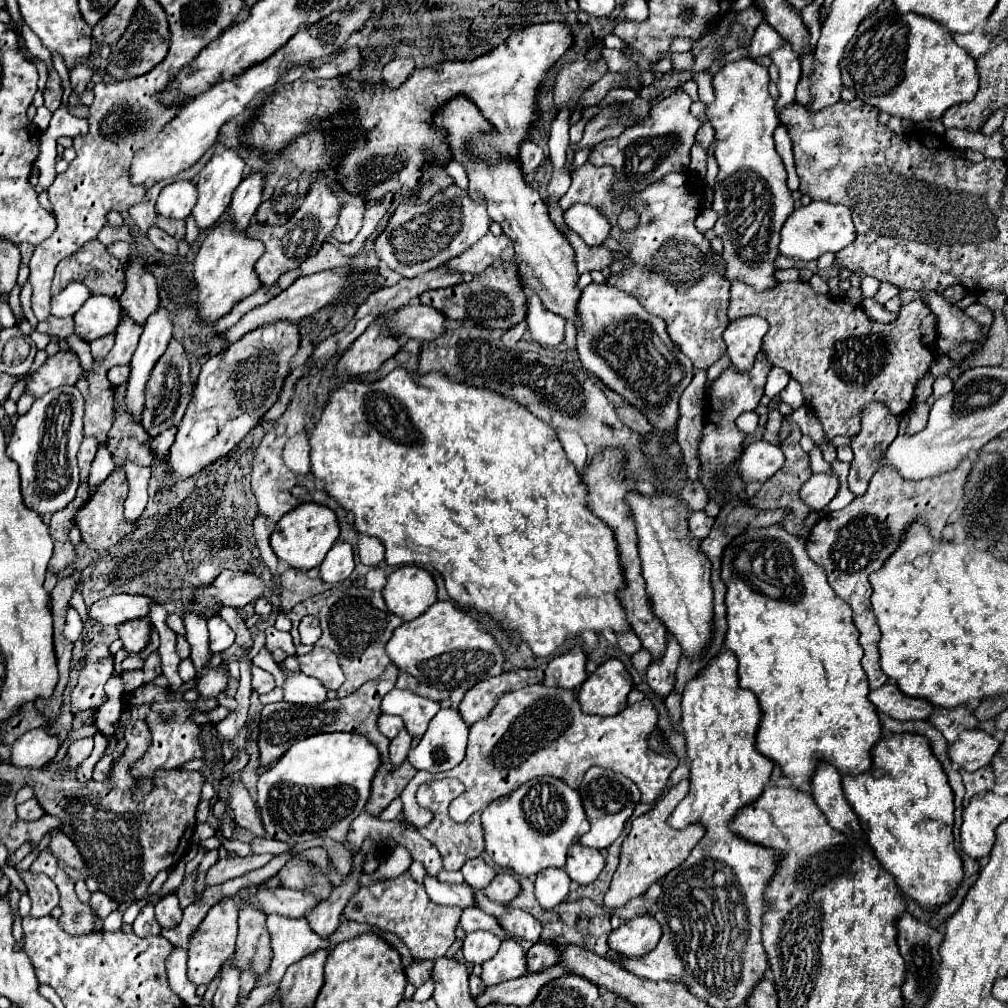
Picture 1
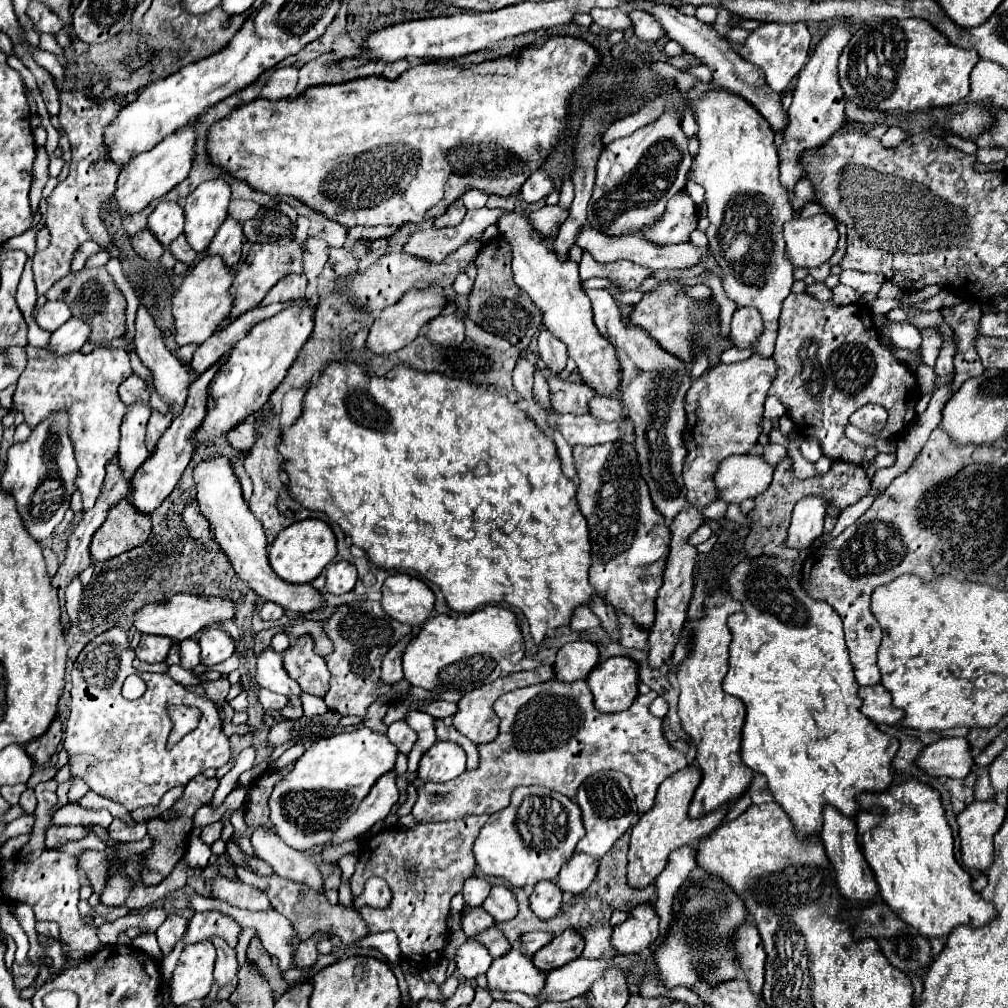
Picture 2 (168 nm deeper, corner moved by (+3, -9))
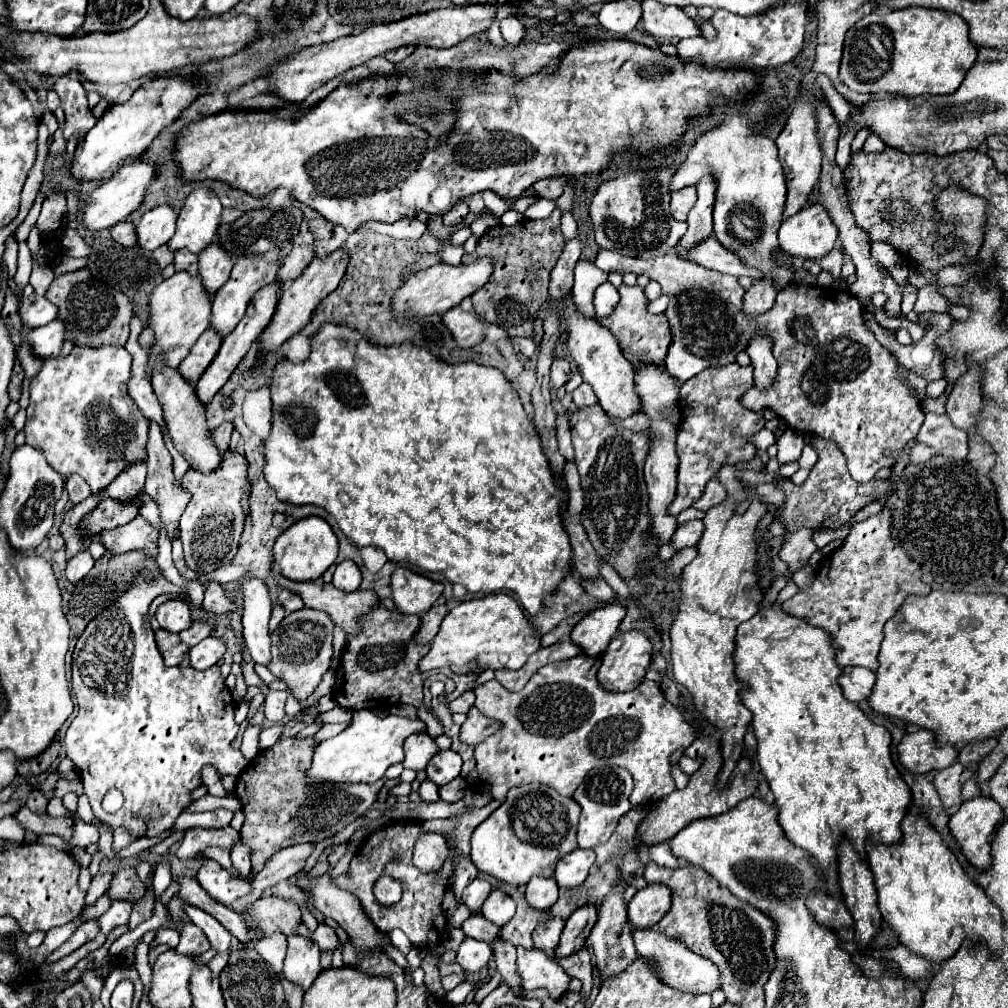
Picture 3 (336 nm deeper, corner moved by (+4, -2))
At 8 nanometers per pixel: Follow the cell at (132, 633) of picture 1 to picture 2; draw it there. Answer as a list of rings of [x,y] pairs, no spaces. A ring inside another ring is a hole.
[[[143,635],[137,647],[137,659],[145,663],[163,663],[169,655],[173,641],[159,635]]]

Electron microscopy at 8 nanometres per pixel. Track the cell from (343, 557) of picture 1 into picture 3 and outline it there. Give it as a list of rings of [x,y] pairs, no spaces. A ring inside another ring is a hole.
[[[344,560],[336,566],[334,570],[334,578],[332,578],[332,584],[338,588],[338,590],[344,590],[344,592],[354,592],[358,590],[362,582],[362,574],[360,574],[360,568],[352,562],[352,560]]]

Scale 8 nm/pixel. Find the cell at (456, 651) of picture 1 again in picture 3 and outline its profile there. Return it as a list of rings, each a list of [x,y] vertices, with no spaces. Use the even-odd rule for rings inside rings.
[[[490,594],[486,598],[460,602],[448,610],[448,616],[444,616],[436,638],[430,642],[428,654],[420,660],[420,672],[450,668],[458,676],[470,676],[470,674],[480,674],[484,670],[498,670],[498,668],[518,670],[528,660],[528,656],[532,656],[538,648],[540,648],[540,638],[534,632],[532,624],[526,620],[518,600],[514,600],[508,594]]]

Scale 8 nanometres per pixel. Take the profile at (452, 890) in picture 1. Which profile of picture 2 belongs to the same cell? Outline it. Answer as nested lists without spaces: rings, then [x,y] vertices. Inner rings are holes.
[[[467,907],[467,913],[463,917],[463,931],[469,939],[477,937],[481,931],[487,931],[489,927],[495,925],[495,919],[491,915],[487,915],[487,911],[483,911],[481,907]]]

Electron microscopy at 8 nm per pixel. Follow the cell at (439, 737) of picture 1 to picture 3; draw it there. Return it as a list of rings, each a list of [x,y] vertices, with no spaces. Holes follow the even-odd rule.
[[[448,748],[448,750],[440,750],[436,756],[432,756],[432,760],[428,762],[426,774],[434,784],[442,786],[442,784],[448,784],[454,778],[458,778],[460,768],[462,768],[460,754]]]

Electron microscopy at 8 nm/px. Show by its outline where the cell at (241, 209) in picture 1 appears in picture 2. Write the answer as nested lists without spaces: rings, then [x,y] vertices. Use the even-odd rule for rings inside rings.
[[[227,217],[225,223],[219,227],[217,235],[213,237],[207,255],[219,255],[227,267],[235,267],[241,257],[241,247],[243,247],[241,225],[233,217]]]

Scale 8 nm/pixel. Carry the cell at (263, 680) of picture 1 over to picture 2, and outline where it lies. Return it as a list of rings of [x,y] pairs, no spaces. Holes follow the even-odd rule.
[[[259,689],[259,703],[263,705],[265,711],[281,711],[289,701],[285,695],[273,693],[269,689]]]

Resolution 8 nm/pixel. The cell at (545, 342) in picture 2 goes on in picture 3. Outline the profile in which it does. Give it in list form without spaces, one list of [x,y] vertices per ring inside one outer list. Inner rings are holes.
[[[554,358],[552,362],[552,370],[550,370],[550,382],[554,388],[560,388],[566,384],[566,378],[568,378],[568,372],[570,372],[570,364],[568,361],[562,358]]]

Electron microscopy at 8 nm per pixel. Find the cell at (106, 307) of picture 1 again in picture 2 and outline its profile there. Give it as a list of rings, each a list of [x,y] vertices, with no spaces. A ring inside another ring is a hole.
[[[71,317],[67,323],[63,323],[61,329],[51,333],[47,351],[53,351],[55,355],[69,355],[73,351],[79,351],[83,343],[89,339],[89,325],[81,319]]]

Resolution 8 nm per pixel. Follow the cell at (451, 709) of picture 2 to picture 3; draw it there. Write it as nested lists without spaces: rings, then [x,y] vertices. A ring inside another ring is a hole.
[[[464,692],[456,700],[450,700],[450,702],[446,702],[446,696],[442,696],[440,702],[446,704],[450,708],[450,712],[468,712],[474,704],[474,692]]]

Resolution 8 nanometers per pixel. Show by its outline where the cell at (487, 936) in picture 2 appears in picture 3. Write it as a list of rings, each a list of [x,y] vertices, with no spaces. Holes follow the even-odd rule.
[[[496,938],[492,940],[492,952],[496,958],[496,970],[500,972],[502,980],[514,990],[514,994],[520,994],[520,978],[516,976],[516,948],[512,944],[506,944],[506,940]]]

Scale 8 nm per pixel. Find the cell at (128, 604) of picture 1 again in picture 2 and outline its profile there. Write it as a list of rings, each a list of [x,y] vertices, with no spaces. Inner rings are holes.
[[[175,595],[173,601],[165,603],[151,603],[149,607],[143,607],[135,619],[133,627],[141,633],[151,635],[163,635],[175,641],[183,641],[199,633],[203,627],[209,627],[221,619],[231,619],[235,615],[235,605],[229,599],[199,599],[195,595]]]

